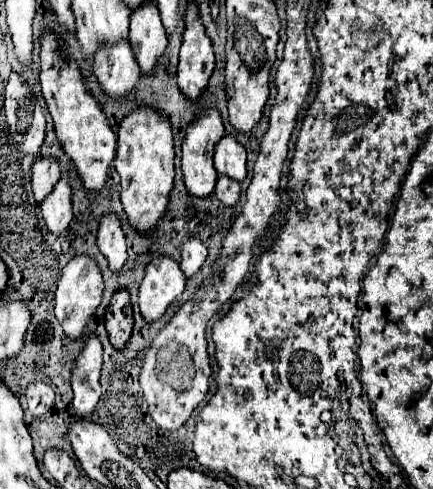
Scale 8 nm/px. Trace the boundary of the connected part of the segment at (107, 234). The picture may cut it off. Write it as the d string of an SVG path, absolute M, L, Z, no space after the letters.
M106 211L98 227L98 247L106 255L110 269L118 273L126 263L126 239L122 231L120 217L114 211Z

